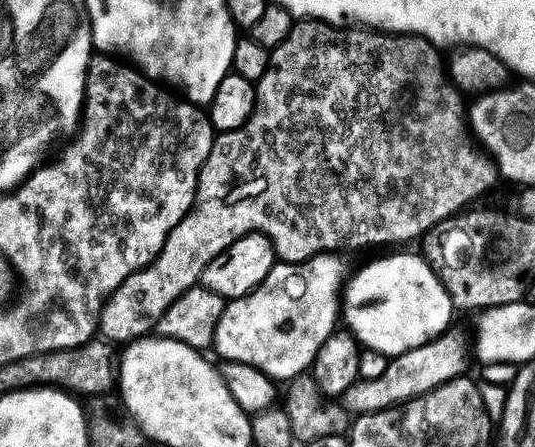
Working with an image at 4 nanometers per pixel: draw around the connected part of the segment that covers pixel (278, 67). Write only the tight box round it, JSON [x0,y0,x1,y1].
[99,20,499,344]

